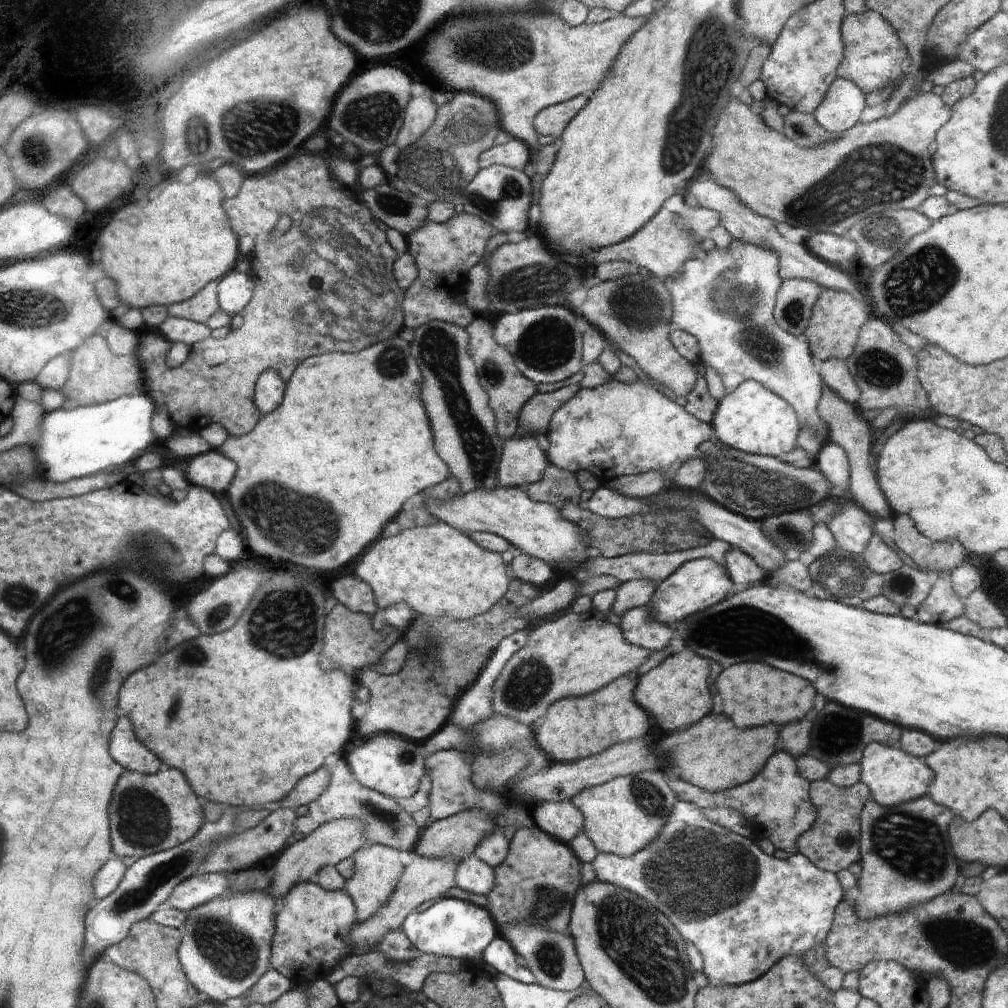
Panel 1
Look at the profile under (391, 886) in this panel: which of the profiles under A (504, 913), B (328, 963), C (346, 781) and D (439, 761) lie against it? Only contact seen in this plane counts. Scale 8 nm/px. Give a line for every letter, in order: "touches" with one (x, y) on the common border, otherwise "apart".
A: apart
B: touches (354, 903)
C: touches (383, 844)
D: apart

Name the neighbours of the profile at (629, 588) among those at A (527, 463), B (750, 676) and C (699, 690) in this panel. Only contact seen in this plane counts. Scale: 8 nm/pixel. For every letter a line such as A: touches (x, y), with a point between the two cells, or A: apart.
A: apart
B: apart
C: apart

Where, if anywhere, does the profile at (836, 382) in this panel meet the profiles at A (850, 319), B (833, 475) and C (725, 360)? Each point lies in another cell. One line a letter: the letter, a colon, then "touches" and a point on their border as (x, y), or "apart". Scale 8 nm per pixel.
A: touches (831, 358)
B: apart
C: touches (819, 374)

